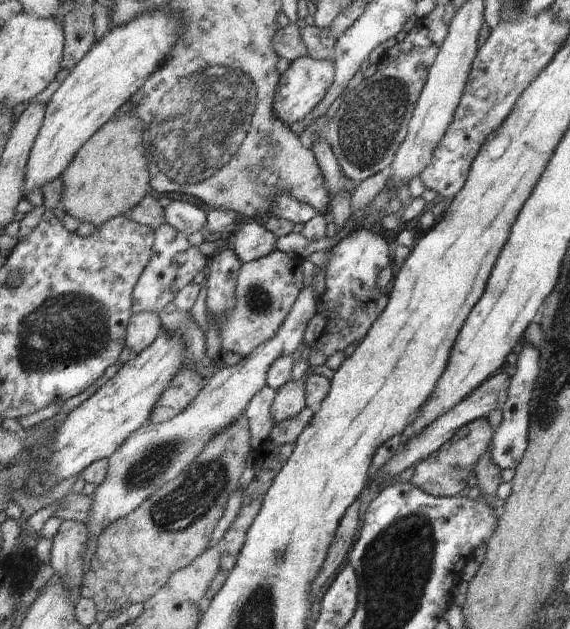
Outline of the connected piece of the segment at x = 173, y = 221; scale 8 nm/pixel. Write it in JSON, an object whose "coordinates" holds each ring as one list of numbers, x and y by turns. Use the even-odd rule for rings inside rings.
{"coordinates":[[171,201,166,207,166,218,169,224,186,236,195,231,203,232,208,225,208,213,205,209,183,201]]}

